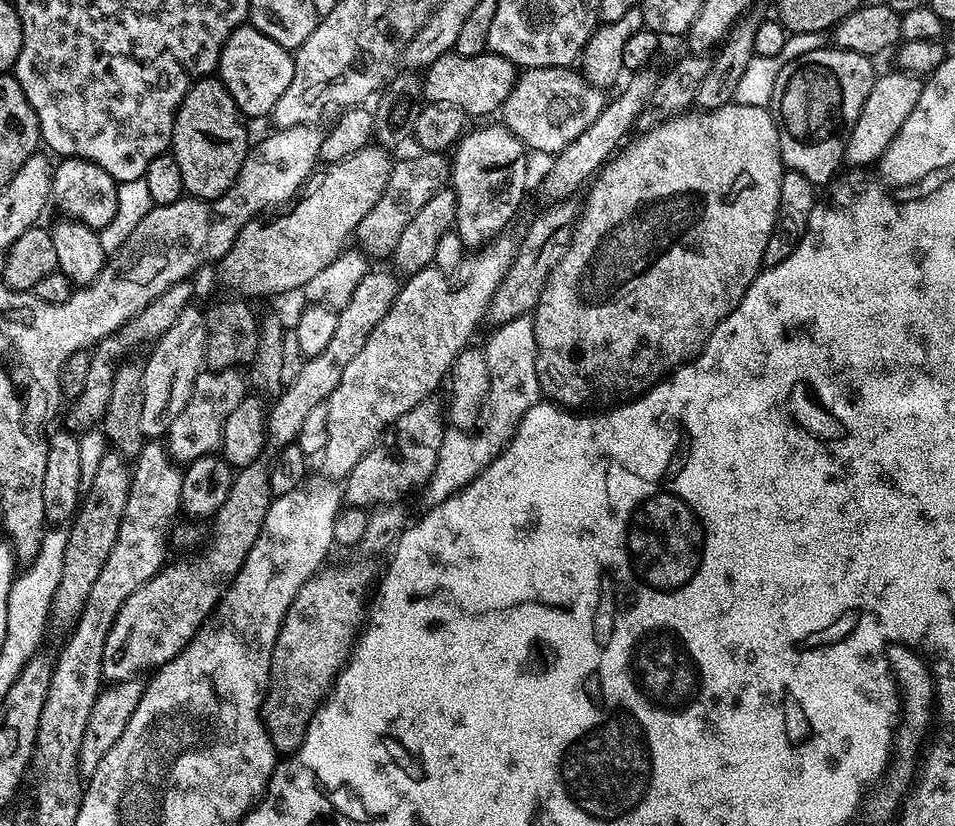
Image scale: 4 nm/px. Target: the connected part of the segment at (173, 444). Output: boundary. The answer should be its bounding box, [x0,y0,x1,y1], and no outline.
[166,368,246,462]

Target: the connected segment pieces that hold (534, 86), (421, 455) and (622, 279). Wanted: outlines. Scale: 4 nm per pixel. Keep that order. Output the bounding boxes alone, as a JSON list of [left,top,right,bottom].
[[502,68,606,154],[343,394,446,510],[532,102,786,410]]

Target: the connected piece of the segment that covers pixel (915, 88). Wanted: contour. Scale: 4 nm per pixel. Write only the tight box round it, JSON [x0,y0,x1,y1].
[844,70,923,166]

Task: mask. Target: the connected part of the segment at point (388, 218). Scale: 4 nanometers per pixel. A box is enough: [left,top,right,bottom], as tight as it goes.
[358,152,446,257]

